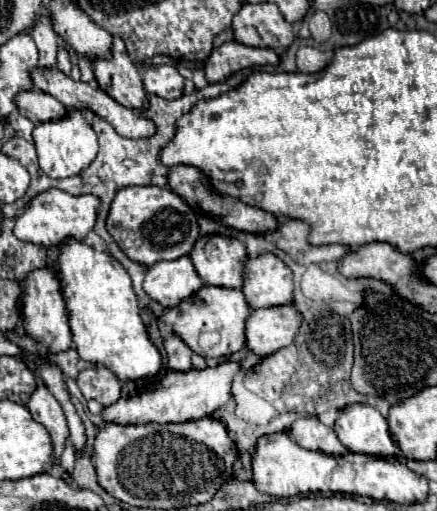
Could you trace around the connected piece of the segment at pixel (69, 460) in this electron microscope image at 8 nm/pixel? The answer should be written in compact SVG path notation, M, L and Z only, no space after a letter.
M66 441L66 447L64 447L64 453L60 455L60 465L64 467L64 471L72 471L74 469L74 461L76 461L76 455L74 455L74 447L72 447L72 441Z

